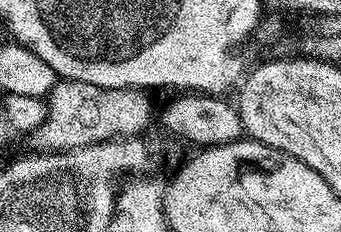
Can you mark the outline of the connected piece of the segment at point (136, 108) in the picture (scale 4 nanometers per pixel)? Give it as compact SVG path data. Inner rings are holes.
M77 80L55 81L52 93L46 96L48 120L34 133L44 150L60 151L87 144L102 144L106 140L137 137L148 123L153 123L154 106L148 102L139 88L103 88L90 86Z

